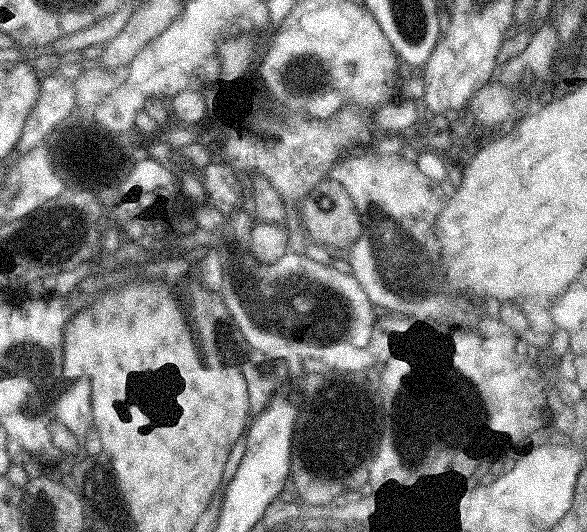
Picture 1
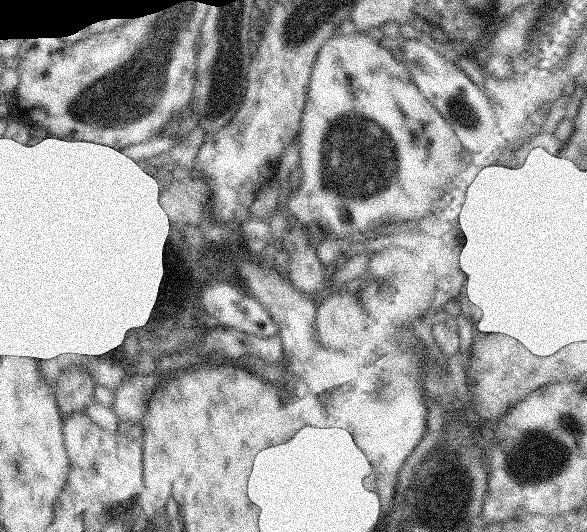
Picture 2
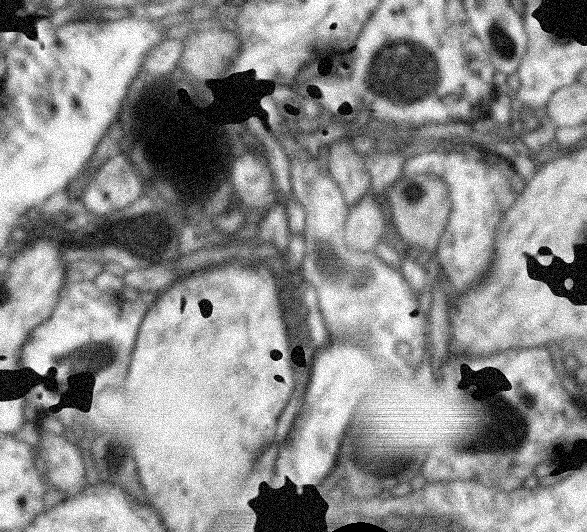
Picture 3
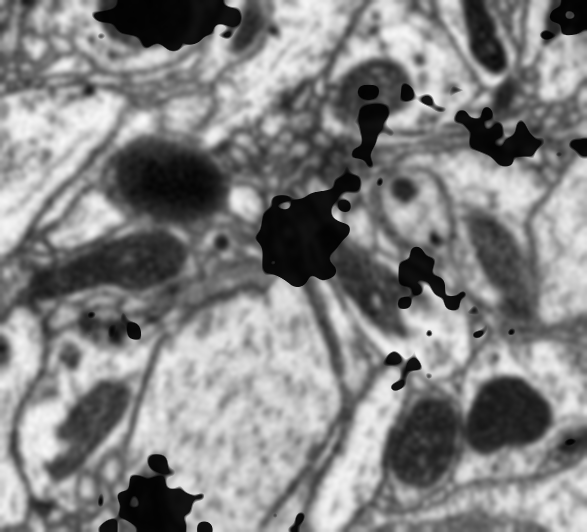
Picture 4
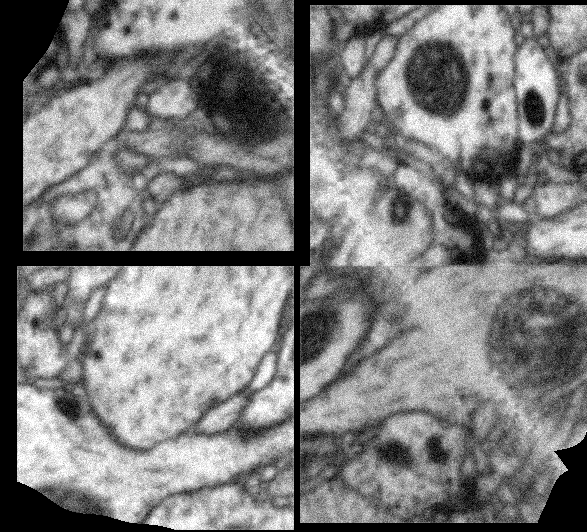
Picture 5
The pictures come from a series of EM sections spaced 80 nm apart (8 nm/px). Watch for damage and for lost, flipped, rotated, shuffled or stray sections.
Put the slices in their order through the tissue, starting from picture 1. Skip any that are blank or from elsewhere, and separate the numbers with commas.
1, 4, 3, 2, 5

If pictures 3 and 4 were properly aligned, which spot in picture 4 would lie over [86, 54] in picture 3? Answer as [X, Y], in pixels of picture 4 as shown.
[66, 113]

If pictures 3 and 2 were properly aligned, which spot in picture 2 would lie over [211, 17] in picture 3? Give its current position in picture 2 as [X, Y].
[165, 161]

